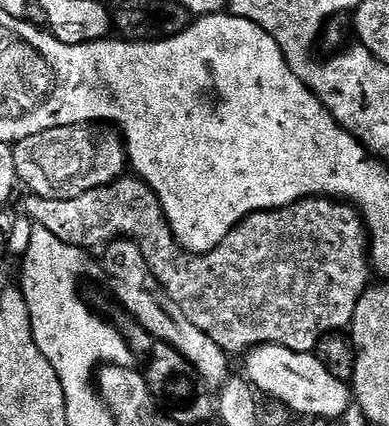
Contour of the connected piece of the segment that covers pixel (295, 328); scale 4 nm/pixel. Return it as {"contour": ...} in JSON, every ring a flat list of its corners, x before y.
{"contour":[[127,179,114,180,68,200,28,195,23,204,26,219,61,242,84,250,99,250,120,238,133,241,164,297,189,318,197,330,205,330,205,334,228,354,243,354,259,344,276,344,294,352,314,353,326,332,346,329,350,325,357,302,369,287,369,242,362,217,352,205,334,198,313,196,284,208,254,212,232,229,216,248,196,254,183,251,173,242,153,189,144,180]]}

